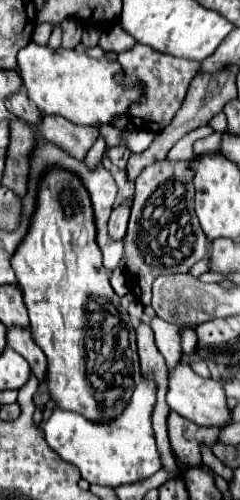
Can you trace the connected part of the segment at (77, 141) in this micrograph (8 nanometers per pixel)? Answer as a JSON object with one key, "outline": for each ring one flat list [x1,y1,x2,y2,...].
{"outline":[[42,115,38,123,38,131,42,137,58,143,78,159,84,159,86,151,92,147,92,143,98,137,96,127,76,125,60,115]]}

